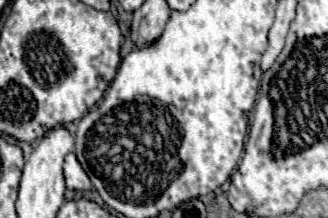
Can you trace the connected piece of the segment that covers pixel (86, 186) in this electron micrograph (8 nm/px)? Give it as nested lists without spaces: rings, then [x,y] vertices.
[[[67,154],[65,156],[65,184],[69,190],[91,190],[91,180],[85,174],[85,170],[81,168],[81,164],[77,162],[75,154]]]

